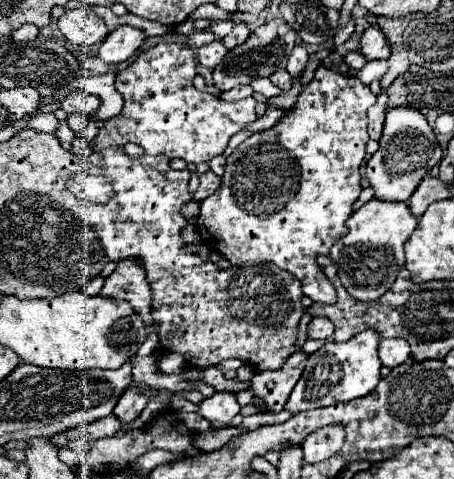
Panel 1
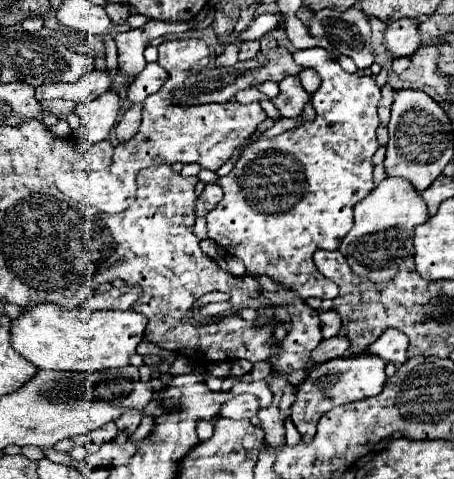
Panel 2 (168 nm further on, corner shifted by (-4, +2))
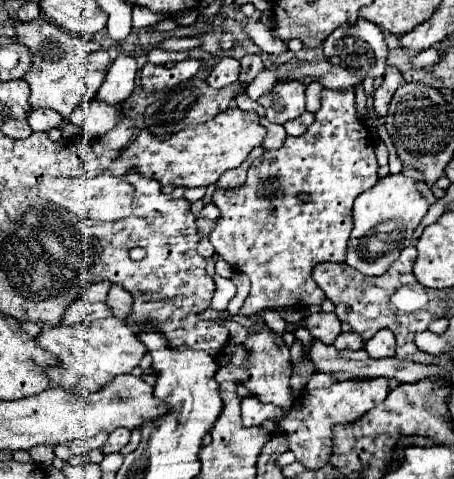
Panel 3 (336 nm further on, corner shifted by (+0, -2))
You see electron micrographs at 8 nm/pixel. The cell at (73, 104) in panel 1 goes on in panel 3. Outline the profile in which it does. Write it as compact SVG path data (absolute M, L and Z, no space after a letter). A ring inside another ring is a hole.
M32 110L28 124L34 132L48 132L50 128L58 128L62 122L62 116L52 110Z

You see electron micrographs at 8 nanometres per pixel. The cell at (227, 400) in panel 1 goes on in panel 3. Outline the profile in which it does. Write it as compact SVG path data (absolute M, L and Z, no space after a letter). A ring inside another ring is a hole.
M254 396L242 398L242 424L244 426L260 426L264 420L280 418L284 412L274 404L262 404Z

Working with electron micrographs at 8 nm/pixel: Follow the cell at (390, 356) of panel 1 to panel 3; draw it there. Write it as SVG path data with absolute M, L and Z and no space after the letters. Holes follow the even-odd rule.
M380 330L376 332L366 344L364 350L372 356L372 358L388 358L396 354L396 338L390 330Z

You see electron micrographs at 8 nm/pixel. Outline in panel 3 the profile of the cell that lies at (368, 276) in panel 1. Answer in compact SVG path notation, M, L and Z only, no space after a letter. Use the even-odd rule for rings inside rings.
M388 174L354 200L352 212L354 230L348 240L346 264L366 276L380 276L398 260L404 246L416 244L414 230L428 212L428 200L416 190L412 178Z

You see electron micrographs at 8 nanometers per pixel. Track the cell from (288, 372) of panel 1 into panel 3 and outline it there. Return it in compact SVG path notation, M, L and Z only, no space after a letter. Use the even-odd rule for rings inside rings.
M344 332L334 340L334 346L338 350L360 350L364 348L364 342L356 332Z

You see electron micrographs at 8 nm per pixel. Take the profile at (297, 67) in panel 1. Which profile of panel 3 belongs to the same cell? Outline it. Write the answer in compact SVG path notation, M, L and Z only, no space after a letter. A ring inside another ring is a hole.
M310 82L306 86L306 110L308 112L316 112L316 108L320 108L320 90L322 86L318 82Z

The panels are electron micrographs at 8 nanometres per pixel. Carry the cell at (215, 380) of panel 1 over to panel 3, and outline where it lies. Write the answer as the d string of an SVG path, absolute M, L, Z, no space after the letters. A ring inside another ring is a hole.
M316 373L310 377L310 380L305 387L305 391L312 389L328 388L336 382L337 380L328 374Z

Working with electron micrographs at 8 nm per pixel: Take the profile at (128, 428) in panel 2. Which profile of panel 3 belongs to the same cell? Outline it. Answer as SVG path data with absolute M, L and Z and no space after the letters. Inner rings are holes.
M116 428L112 434L110 434L110 438L108 438L108 442L104 444L104 454L110 454L110 452L120 452L126 444L128 444L128 440L130 440L130 430L128 428Z

